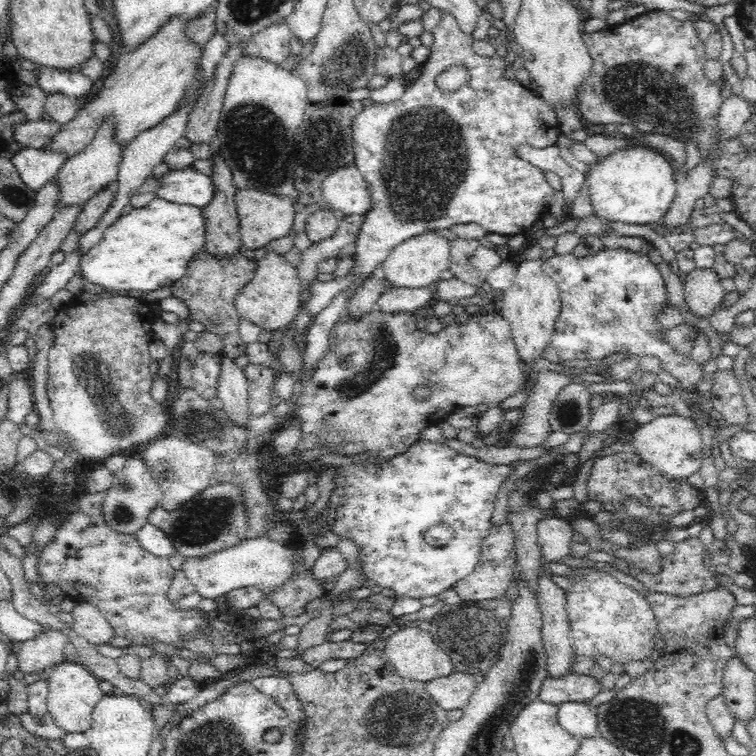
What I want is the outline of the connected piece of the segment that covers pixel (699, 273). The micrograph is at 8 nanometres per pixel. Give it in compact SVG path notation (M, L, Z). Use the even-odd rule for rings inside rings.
M713 268L692 270L686 276L683 290L690 313L707 319L712 313L724 307L722 300L725 290L720 280Z

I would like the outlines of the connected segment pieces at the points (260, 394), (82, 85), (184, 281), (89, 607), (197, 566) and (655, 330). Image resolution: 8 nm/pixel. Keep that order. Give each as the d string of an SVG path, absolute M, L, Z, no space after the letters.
M248 363L243 369L249 381L249 411L252 415L262 416L272 408L270 390L275 379L274 369L253 363Z
M40 66L36 79L37 84L46 94L62 92L80 101L93 93L94 82L81 72L67 72Z
M204 248L194 255L187 269L178 282L169 286L171 296L180 298L188 306L193 320L203 324L206 331L222 337L222 353L233 359L246 355L247 344L239 333L240 316L235 307L235 296L254 276L256 261L243 254L221 260Z
M75 602L75 604L71 613L74 621L71 627L76 634L94 646L108 644L110 638L113 638L115 634L104 614L96 609L94 604L86 602Z
M268 537L248 539L234 548L220 550L200 558L184 558L182 571L204 599L222 597L228 592L244 588L258 587L262 593L280 588L297 569L294 551L287 544L279 544Z
M604 247L594 255L577 258L574 254L558 254L543 262L542 271L560 293L561 307L549 345L562 360L602 360L614 352L628 356L656 356L661 368L677 379L683 390L698 386L704 376L702 365L694 362L690 354L679 354L674 346L664 341L664 330L658 325L658 314L667 308L668 290L659 268L648 255L620 248Z

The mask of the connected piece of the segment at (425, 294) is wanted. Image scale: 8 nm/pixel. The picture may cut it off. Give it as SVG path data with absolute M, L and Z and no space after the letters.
M435 285L424 288L398 287L382 293L377 300L376 310L396 313L413 313L418 308L430 307L437 299L434 296Z

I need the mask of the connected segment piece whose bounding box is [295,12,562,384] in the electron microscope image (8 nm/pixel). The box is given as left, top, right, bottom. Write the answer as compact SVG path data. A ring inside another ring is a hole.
M446 12L446 14L441 15L441 18L440 24L431 31L432 35L434 35L434 43L429 48L430 56L428 56L428 60L420 65L420 76L418 76L418 80L407 84L400 99L389 103L374 102L370 106L365 106L360 113L353 116L354 120L351 122L352 126L350 126L350 129L352 129L354 163L362 173L363 179L368 183L369 197L371 200L371 205L360 225L354 245L349 251L349 253L353 254L354 258L356 258L352 264L351 272L358 277L358 280L349 286L351 289L339 292L310 322L306 330L306 343L301 348L303 365L301 366L300 374L298 377L295 377L296 380L300 379L302 384L304 384L305 380L309 379L309 376L316 370L318 363L327 353L327 350L330 350L330 330L334 328L334 325L338 322L338 318L347 310L347 300L354 294L354 286L358 287L364 283L365 280L374 273L374 270L380 267L380 264L384 262L385 258L390 254L391 250L394 250L395 246L426 231L447 229L453 224L476 223L484 228L484 230L487 230L488 233L505 234L509 237L514 234L525 233L531 228L534 222L549 212L550 204L553 202L552 196L554 196L554 189L552 189L552 186L546 181L544 171L530 164L527 160L521 158L521 156L517 156L515 150L520 145L532 145L534 148L548 148L548 146L557 145L562 132L556 109L552 109L552 107L548 105L548 102L534 93L534 90L524 87L520 81L506 79L504 73L510 65L507 65L504 58L497 54L495 54L492 59L476 55L472 49L473 37L470 34L462 32L456 18L452 14ZM456 67L469 70L471 77L468 82L466 82L464 86L458 87L458 90L442 90L438 88L438 86L435 85L435 79L438 78L438 74L442 74L444 70L450 70L450 68Z

